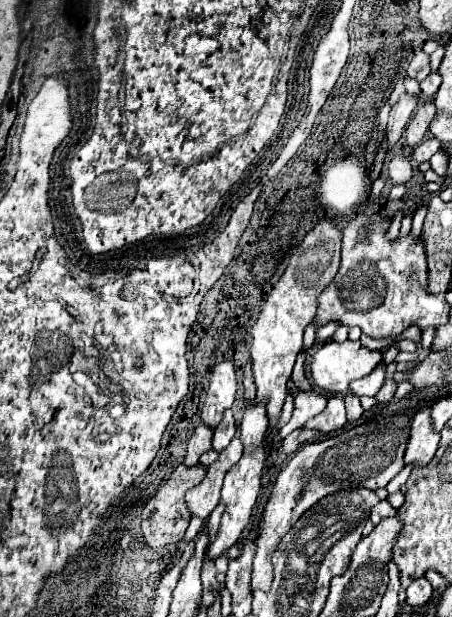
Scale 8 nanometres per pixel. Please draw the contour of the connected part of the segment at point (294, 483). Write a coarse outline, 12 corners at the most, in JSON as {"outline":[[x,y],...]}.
{"outline":[[406,414],[304,444],[280,472],[256,540],[252,590],[292,524],[342,488],[404,468]]}

